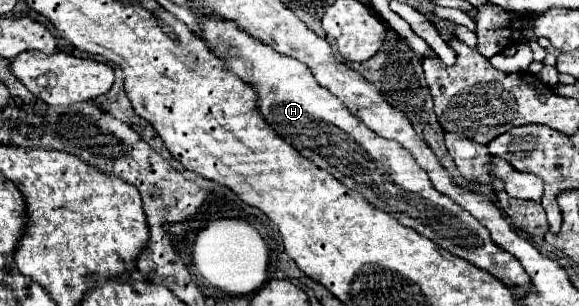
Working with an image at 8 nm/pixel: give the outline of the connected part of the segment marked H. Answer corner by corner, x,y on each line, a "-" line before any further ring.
219,18
203,20
203,38
215,40
215,52
223,54
225,66
245,82
251,82
259,94
259,110
267,124
305,158
333,174
347,188
361,192
375,208
395,216
401,224
417,230
437,246
497,276
503,284
531,288
523,266
505,250
493,244
489,230
467,214
445,194
439,194
427,172
419,168
409,150
395,140
385,140
369,130
363,120
353,116
339,98
319,86
313,74
295,58
287,58
263,42
243,34
239,26

